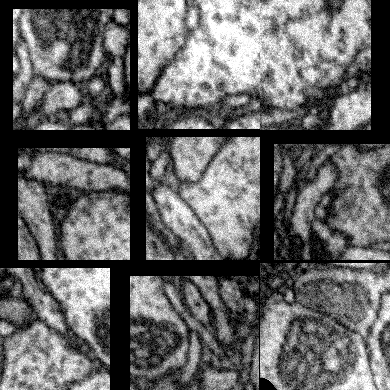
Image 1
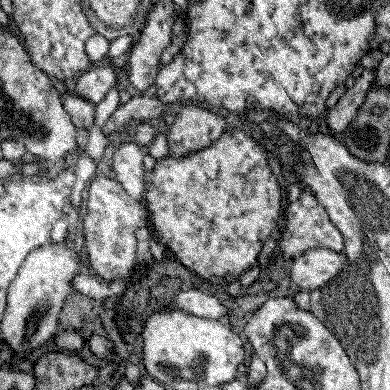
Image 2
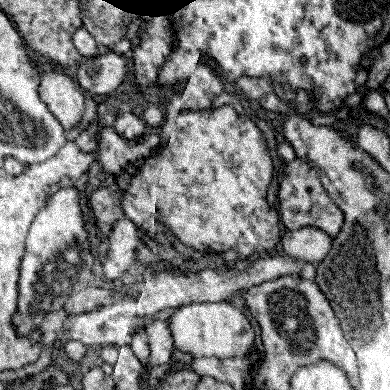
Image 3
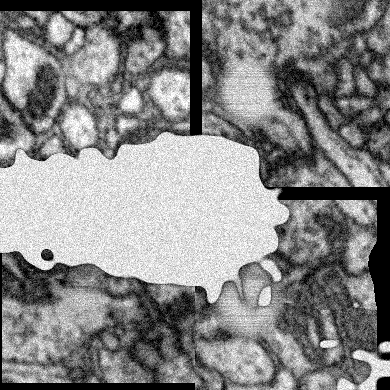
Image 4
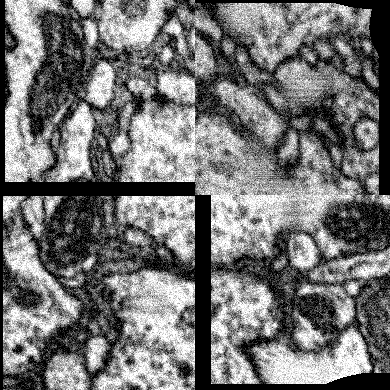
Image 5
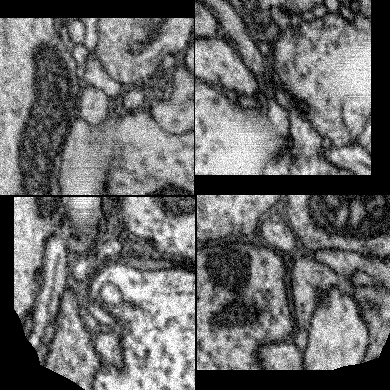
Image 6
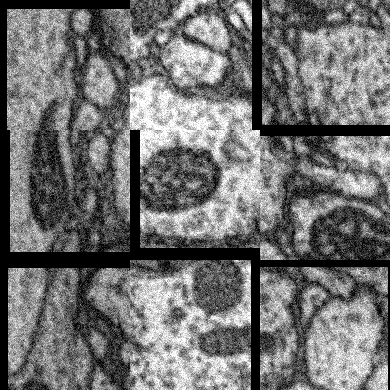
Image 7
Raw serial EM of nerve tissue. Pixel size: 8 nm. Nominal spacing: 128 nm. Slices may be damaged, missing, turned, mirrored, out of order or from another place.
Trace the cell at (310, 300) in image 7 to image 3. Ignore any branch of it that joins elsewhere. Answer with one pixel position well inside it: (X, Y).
(298, 326)

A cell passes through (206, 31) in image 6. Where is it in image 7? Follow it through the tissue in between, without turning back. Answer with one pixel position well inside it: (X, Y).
(208, 27)

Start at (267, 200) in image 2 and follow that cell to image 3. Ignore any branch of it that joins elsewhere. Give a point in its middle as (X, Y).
(205, 173)

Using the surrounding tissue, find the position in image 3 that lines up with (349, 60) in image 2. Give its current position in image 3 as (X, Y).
(358, 59)

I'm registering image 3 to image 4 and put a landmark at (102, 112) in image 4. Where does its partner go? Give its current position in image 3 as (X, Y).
(121, 117)

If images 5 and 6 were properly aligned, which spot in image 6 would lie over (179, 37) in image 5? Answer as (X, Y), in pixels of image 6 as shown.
(173, 67)

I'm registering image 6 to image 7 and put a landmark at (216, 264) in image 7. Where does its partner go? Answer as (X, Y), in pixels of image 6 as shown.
(227, 244)

